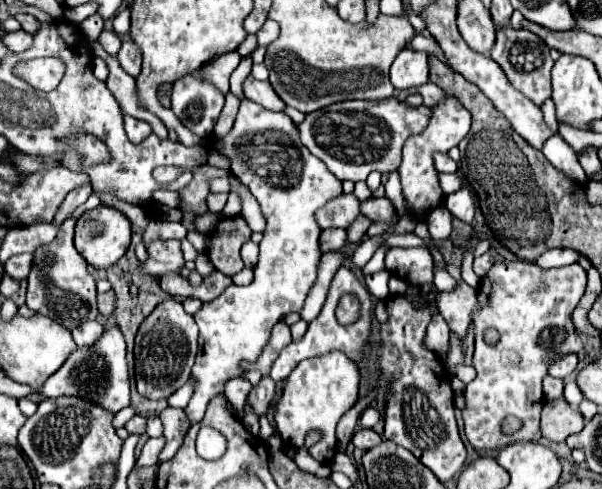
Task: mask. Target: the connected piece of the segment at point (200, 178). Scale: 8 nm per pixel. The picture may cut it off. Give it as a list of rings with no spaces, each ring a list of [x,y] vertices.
[[[210,165],[194,167],[192,183],[180,191],[180,195],[182,195],[182,209],[192,209],[196,213],[208,211],[208,207],[206,207],[206,197],[210,193],[208,181],[210,179],[228,177],[229,174],[226,170],[210,167]]]

